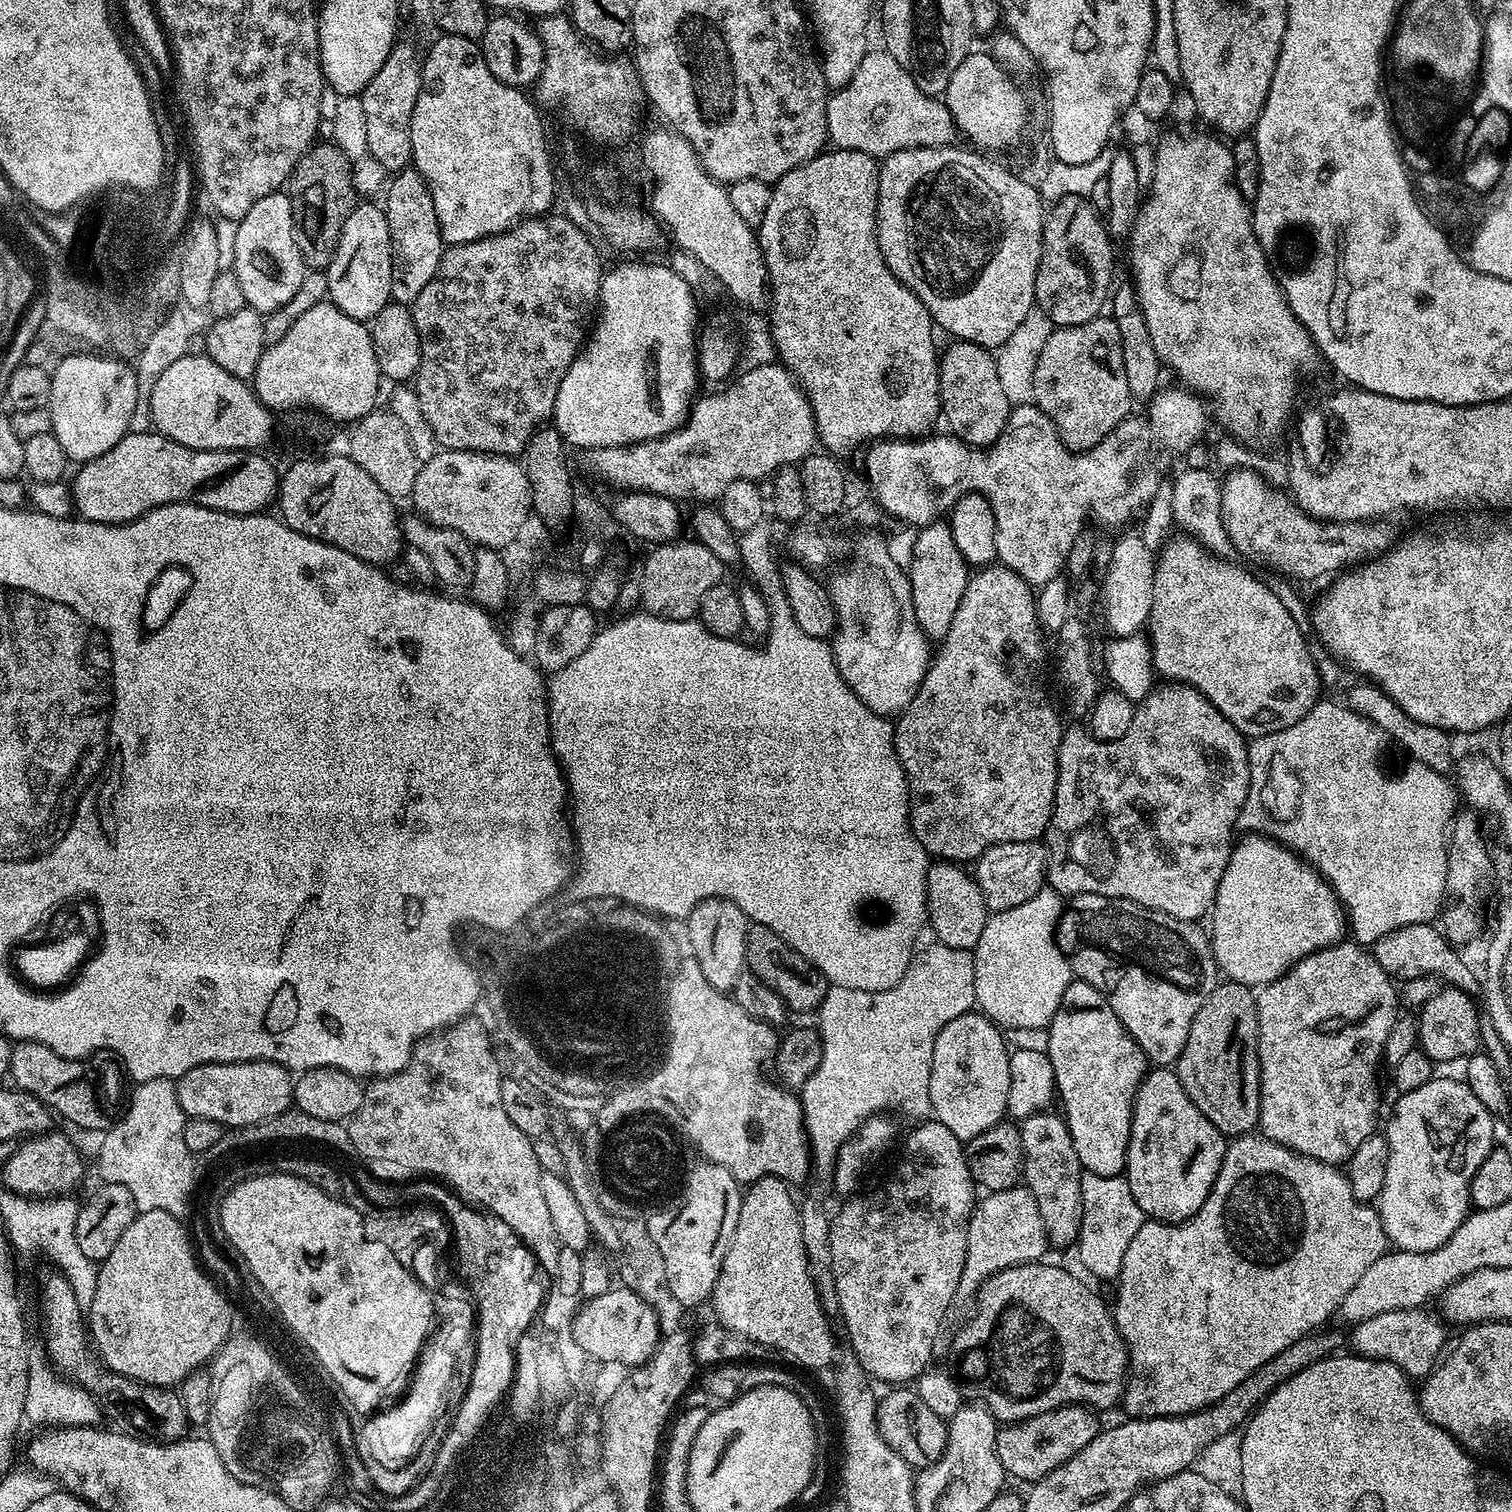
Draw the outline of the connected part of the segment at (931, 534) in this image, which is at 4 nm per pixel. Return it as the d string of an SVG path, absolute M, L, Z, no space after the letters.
M938 519L930 525L921 527L915 534L916 541L912 544L912 561L906 564L906 571L908 574L908 581L912 587L912 609L916 615L916 625L920 627L921 632L924 633L925 637L929 641L939 642L943 640L946 630L950 630L950 622L954 622L954 614L958 611L958 602L962 602L962 594L966 594L966 586L968 585L968 578L970 575L970 565L962 558L962 550L958 550L958 545L954 542L954 534L950 530L950 526L943 519Z

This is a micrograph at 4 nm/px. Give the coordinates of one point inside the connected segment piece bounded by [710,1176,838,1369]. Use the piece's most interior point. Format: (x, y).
(765, 1292)

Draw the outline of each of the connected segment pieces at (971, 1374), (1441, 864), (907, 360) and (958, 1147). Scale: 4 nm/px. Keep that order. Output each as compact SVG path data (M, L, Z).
M1037 1262L1035 1264L1019 1264L1013 1268L1002 1270L998 1274L990 1277L974 1301L974 1311L967 1317L968 1325L960 1328L956 1332L956 1337L952 1340L952 1352L956 1355L956 1360L960 1363L959 1375L965 1381L976 1384L980 1391L979 1399L996 1417L997 1421L1004 1424L1017 1424L1019 1420L1029 1420L1031 1416L1037 1416L1043 1412L1049 1412L1055 1408L1062 1408L1065 1404L1083 1404L1093 1410L1100 1408L1112 1408L1121 1403L1124 1399L1124 1389L1128 1382L1128 1347L1122 1338L1122 1334L1116 1329L1116 1318L1113 1309L1087 1284L1084 1280L1079 1280L1072 1272L1067 1272L1064 1268L1059 1268L1056 1264L1049 1262Z
M1327 698L1321 699L1306 715L1294 726L1286 726L1286 730L1278 730L1274 734L1255 737L1248 744L1248 765L1250 766L1250 786L1248 797L1244 803L1244 809L1240 812L1241 829L1246 829L1252 834L1263 834L1279 840L1280 843L1292 849L1293 852L1304 857L1336 892L1336 896L1344 905L1347 923L1350 932L1354 935L1355 943L1361 946L1375 945L1386 934L1398 930L1402 926L1414 926L1415 924L1426 924L1437 919L1441 911L1440 903L1448 892L1447 870L1449 835L1453 824L1454 813L1457 811L1456 800L1458 792L1450 783L1449 777L1443 772L1436 772L1423 762L1413 759L1406 765L1397 776L1387 776L1384 768L1380 765L1380 755L1384 752L1386 736L1381 732L1378 725L1372 724L1364 717L1360 717L1354 710L1343 703L1335 704Z
M849 148L825 150L810 162L790 170L790 174L786 174L772 184L770 206L766 209L766 218L762 218L758 229L758 239L768 271L768 287L770 289L770 309L772 308L770 341L775 348L775 355L778 357L779 363L795 376L800 389L808 396L819 443L832 454L852 452L855 448L860 447L863 449L865 446L885 438L927 437L933 431L932 423L935 420L939 421L942 416L940 366L938 348L936 352L936 340L932 337L932 332L934 333L932 316L926 310L924 303L892 273L890 266L886 266L886 262L882 258L882 250L878 246L876 211L878 210L879 181L880 164L877 157L867 156L858 150Z
M935 1118L925 1119L915 1125L916 1129L904 1140L904 1161L897 1166L897 1176L889 1184L881 1186L877 1192L868 1192L865 1196L853 1195L845 1199L840 1213L831 1217L830 1254L832 1255L832 1269L834 1270L834 1286L838 1290L840 1303L839 1319L844 1319L844 1328L848 1331L850 1350L855 1354L858 1363L864 1367L873 1381L885 1380L888 1386L904 1386L915 1381L924 1369L933 1363L932 1351L936 1348L936 1339L940 1336L940 1327L944 1324L944 1315L949 1315L952 1300L958 1290L958 1278L962 1278L962 1266L966 1262L966 1238L972 1217L974 1199L972 1188L974 1181L968 1169L968 1159L964 1153L965 1141L958 1139L951 1130L942 1126L942 1122Z

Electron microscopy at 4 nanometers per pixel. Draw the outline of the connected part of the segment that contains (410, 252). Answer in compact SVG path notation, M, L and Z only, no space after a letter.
M415 167L397 171L387 185L387 194L388 204L383 205L383 210L392 239L392 300L411 306L418 294L422 294L426 282L434 278L446 245L438 226L438 214L434 214L434 198L430 198L430 190Z

